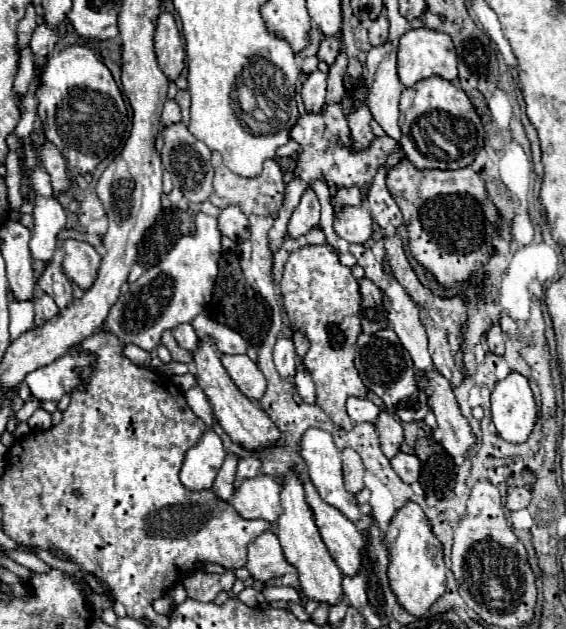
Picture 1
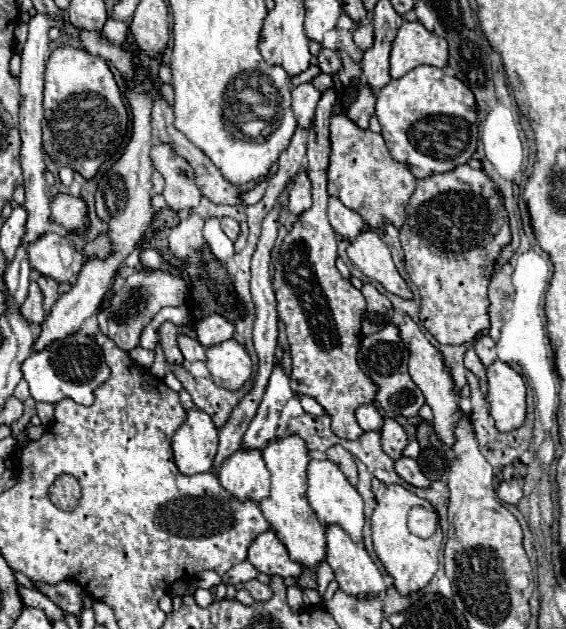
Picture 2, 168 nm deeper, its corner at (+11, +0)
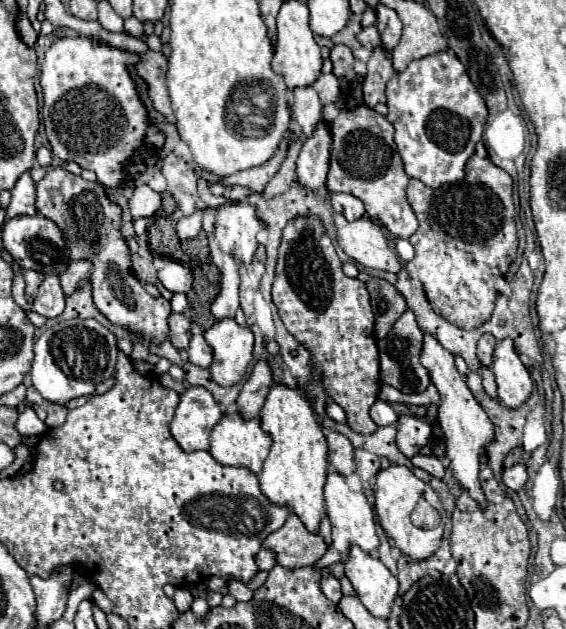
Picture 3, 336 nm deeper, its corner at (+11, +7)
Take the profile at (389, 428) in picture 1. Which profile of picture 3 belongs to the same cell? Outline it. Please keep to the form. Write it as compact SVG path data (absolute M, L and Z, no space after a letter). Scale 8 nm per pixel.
M400 415L396 427L398 427L396 445L406 457L414 457L418 449L428 443L428 437L432 433L430 425L414 415Z

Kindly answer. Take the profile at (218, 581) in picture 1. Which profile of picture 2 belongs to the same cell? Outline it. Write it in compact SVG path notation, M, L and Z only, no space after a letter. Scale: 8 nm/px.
M244 560L244 562L236 564L234 568L230 568L222 580L224 580L224 584L244 584L244 582L256 578L256 574L258 574L258 570L248 560Z

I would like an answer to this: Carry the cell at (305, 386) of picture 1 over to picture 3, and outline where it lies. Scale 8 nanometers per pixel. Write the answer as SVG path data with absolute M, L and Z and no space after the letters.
M328 401L328 403L326 403L326 415L328 415L330 419L338 421L338 423L346 423L346 413L344 413L344 409L342 409L340 405L336 405L334 401Z

